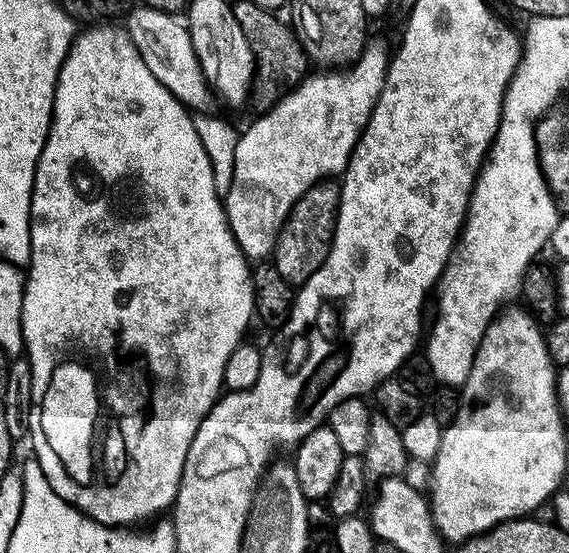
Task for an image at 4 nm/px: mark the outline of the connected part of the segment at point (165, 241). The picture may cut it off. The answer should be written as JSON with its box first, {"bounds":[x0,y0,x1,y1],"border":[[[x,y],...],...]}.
{"bounds":[22,26,255,528],"border":[[[94,26],[77,35],[70,43],[70,51],[66,54],[64,64],[58,73],[58,83],[54,89],[54,115],[50,117],[50,130],[46,133],[46,143],[38,157],[38,163],[34,169],[34,181],[28,190],[28,213],[30,215],[30,260],[28,269],[25,271],[26,291],[24,292],[24,304],[22,305],[22,341],[24,343],[24,354],[29,359],[32,374],[32,404],[30,432],[28,445],[34,449],[33,457],[40,464],[48,484],[68,504],[76,507],[79,514],[86,514],[92,520],[96,520],[105,526],[117,526],[119,528],[134,528],[137,522],[149,523],[171,509],[174,505],[174,497],[178,495],[180,480],[184,472],[184,460],[188,456],[188,448],[192,448],[192,436],[196,436],[196,428],[208,416],[208,412],[218,401],[224,390],[224,368],[228,364],[228,356],[238,346],[243,345],[246,328],[255,317],[254,312],[254,284],[252,281],[252,266],[241,248],[236,244],[232,236],[230,226],[226,223],[226,212],[224,202],[216,192],[213,183],[213,168],[209,162],[209,156],[205,152],[202,141],[197,136],[193,127],[191,117],[187,109],[182,106],[178,98],[152,76],[148,64],[144,64],[144,56],[136,52],[136,44],[132,44],[129,34],[125,29],[114,26]]]}

